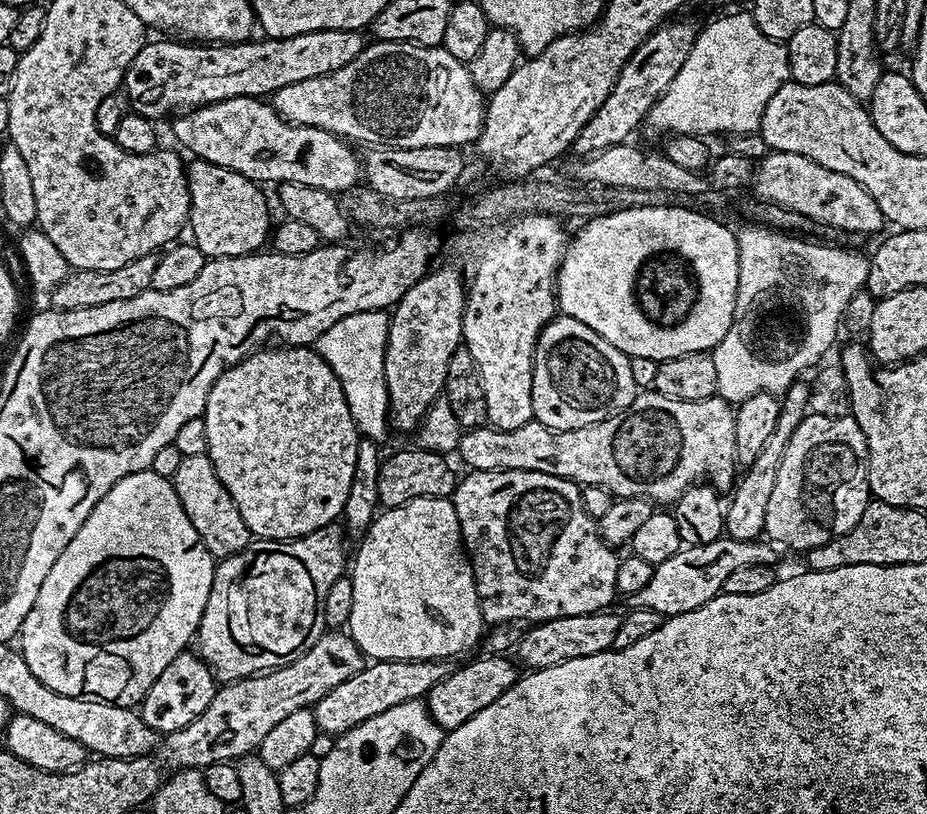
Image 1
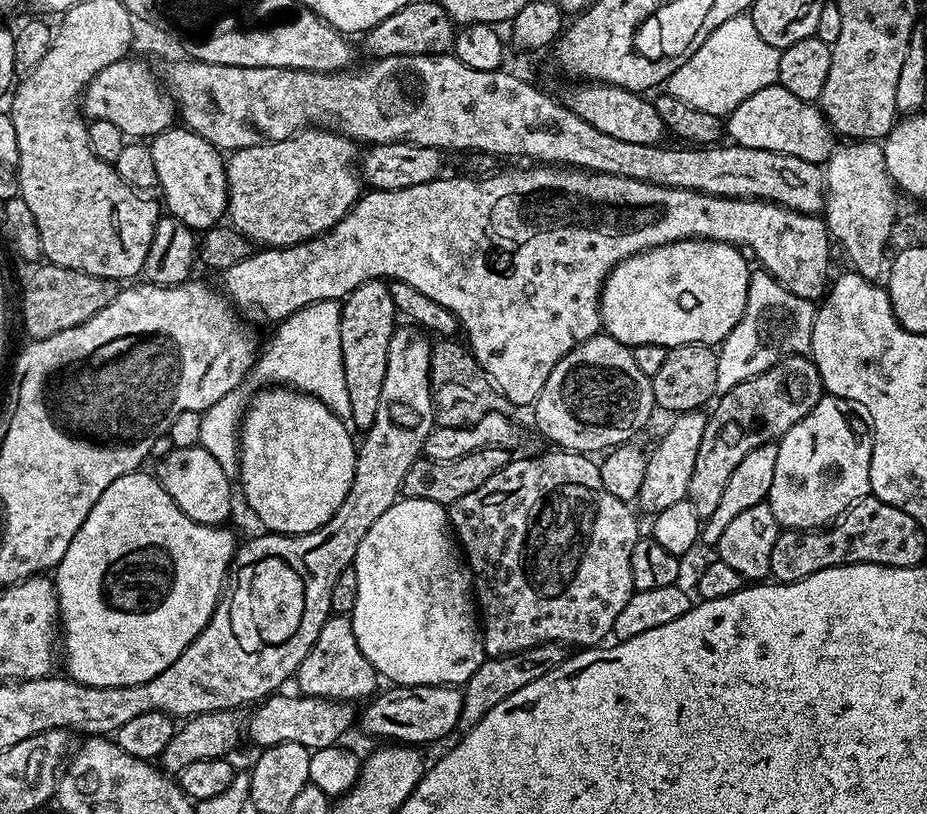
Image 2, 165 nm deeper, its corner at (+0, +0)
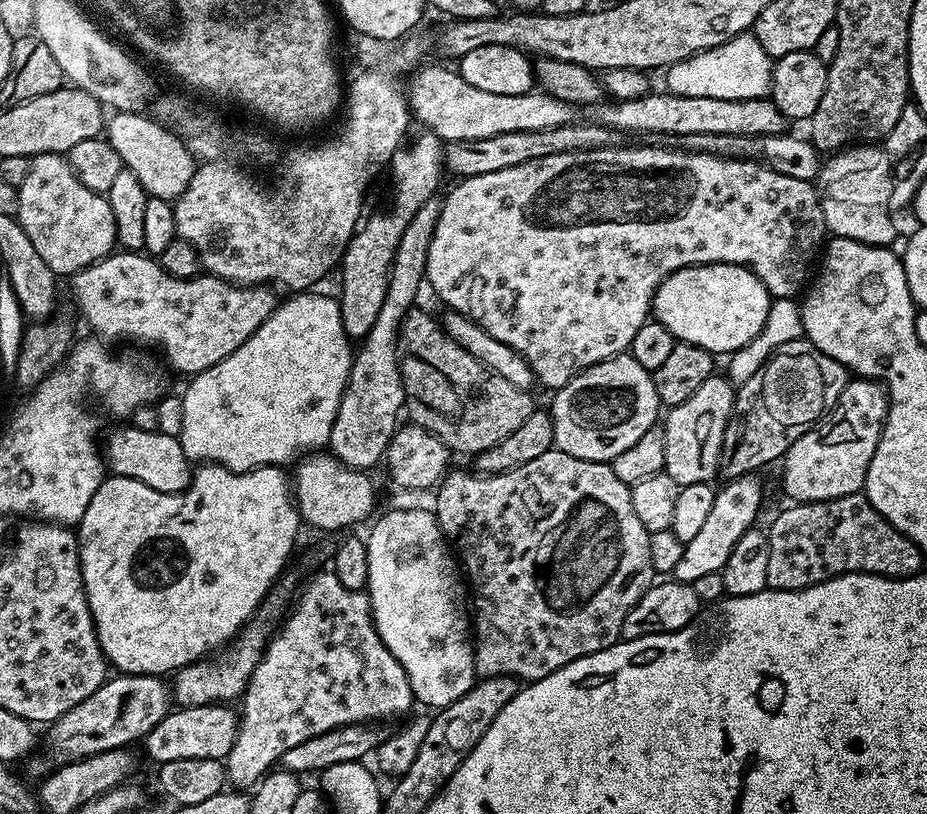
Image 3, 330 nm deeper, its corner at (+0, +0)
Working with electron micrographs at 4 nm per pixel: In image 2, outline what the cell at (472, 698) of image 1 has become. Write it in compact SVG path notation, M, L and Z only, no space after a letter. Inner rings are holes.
M419 684L413 688L388 686L382 692L373 695L363 705L364 709L359 709L358 728L366 735L381 736L384 739L381 741L399 742L404 746L425 746L457 731L464 697L459 687L450 684Z

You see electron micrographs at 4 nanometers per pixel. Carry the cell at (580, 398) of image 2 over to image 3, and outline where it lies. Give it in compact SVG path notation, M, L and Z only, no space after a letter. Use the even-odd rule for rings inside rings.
M631 354L611 356L586 370L582 370L566 386L555 389L550 405L552 421L554 422L554 445L559 451L583 460L599 460L611 462L622 454L622 450L630 450L646 430L657 423L656 411L661 411L662 405L656 396L656 387L652 381L652 373L638 366Z

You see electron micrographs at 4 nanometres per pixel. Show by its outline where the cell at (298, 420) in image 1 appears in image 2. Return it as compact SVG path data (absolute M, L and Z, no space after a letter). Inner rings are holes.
M264 386L259 391L260 393L253 400L249 399L247 401L238 433L240 442L238 477L240 476L240 488L244 491L244 500L248 503L249 510L268 527L265 529L269 533L282 536L297 536L298 534L318 530L318 526L326 523L338 510L338 506L342 506L342 502L354 482L354 466L356 465L358 451L357 441L355 439L352 441L352 436L348 433L348 430L350 431L349 425L341 417L335 416L325 404L321 403L320 400L316 400L313 396L307 396L305 392L295 391L287 386Z

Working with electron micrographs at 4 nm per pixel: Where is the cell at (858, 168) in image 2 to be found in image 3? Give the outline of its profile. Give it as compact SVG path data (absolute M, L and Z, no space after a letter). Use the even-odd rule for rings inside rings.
M876 144L851 145L833 153L821 165L816 182L823 206L823 220L832 236L880 247L894 244L896 226L890 216L891 211L885 206L886 194L892 190L891 165L883 147Z

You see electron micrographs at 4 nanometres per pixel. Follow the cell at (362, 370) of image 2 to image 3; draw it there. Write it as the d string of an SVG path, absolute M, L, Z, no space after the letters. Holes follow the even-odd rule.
M427 130L421 133L421 136L413 135L412 145L410 140L407 147L395 152L391 158L392 205L382 209L381 212L374 213L369 220L367 217L357 227L350 242L343 249L342 259L338 264L338 272L341 272L342 280L338 299L343 330L349 339L363 339L370 327L374 326L378 311L382 308L382 302L385 301L389 274L394 262L394 254L398 250L398 242L402 242L402 234L406 234L406 226L410 226L414 214L422 210L427 200L437 195L435 192L440 184L444 148L442 141L434 133Z

